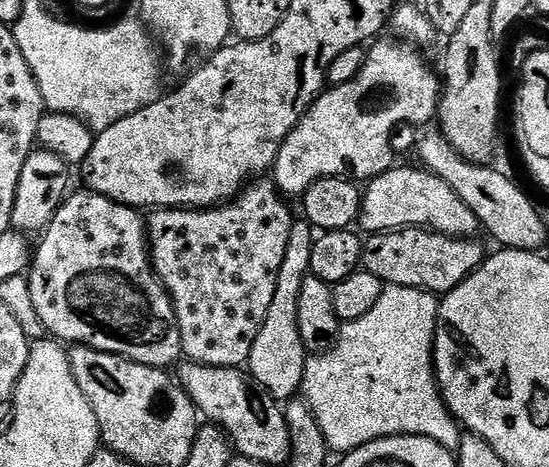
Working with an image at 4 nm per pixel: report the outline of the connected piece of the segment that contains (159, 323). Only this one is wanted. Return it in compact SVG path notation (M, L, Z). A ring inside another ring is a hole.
M81 189L78 195L70 194L61 204L61 208L55 213L55 217L50 221L40 236L41 244L36 244L31 255L31 266L27 272L29 279L29 303L33 306L33 311L37 314L39 322L45 326L44 334L52 337L65 345L80 345L90 347L96 351L102 351L108 355L118 355L124 359L130 359L136 363L142 363L148 367L160 367L162 369L172 368L172 363L176 364L182 358L181 338L177 328L177 318L171 297L167 293L165 286L161 284L161 278L153 272L153 264L149 262L149 245L147 242L147 223L142 212L135 207L128 207L122 203L116 203L103 197L95 195L88 189Z

